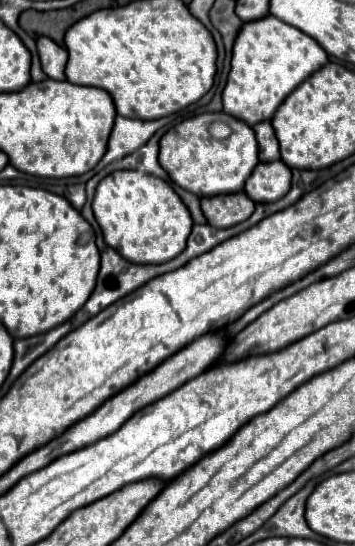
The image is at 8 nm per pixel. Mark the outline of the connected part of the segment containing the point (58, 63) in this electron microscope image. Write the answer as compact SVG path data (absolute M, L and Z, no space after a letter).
M40 37L36 41L38 45L38 55L40 55L40 61L42 61L42 71L50 77L50 79L56 79L56 81L64 81L66 75L64 75L64 69L66 69L66 61L68 61L68 53L58 47L52 39L48 37Z

